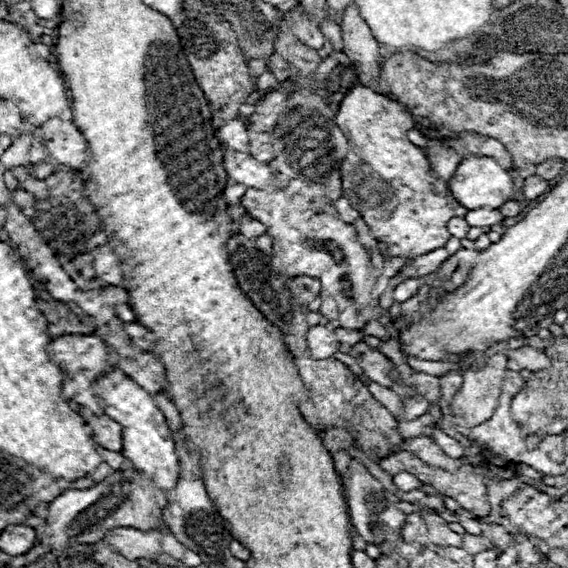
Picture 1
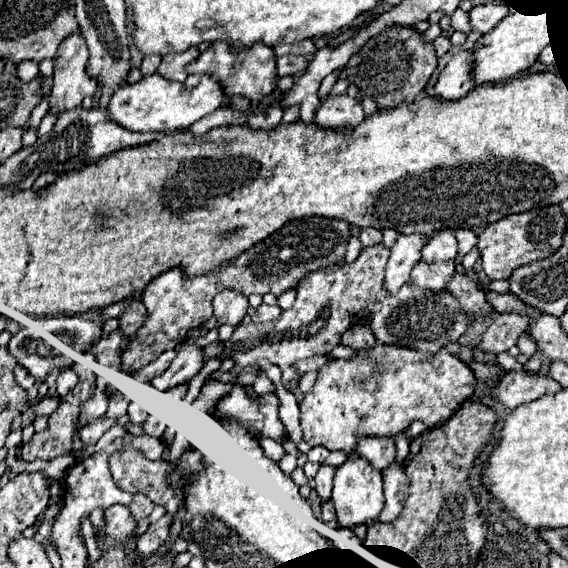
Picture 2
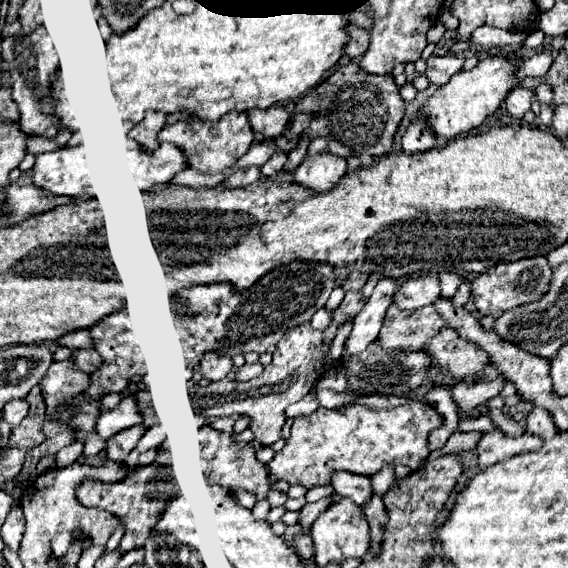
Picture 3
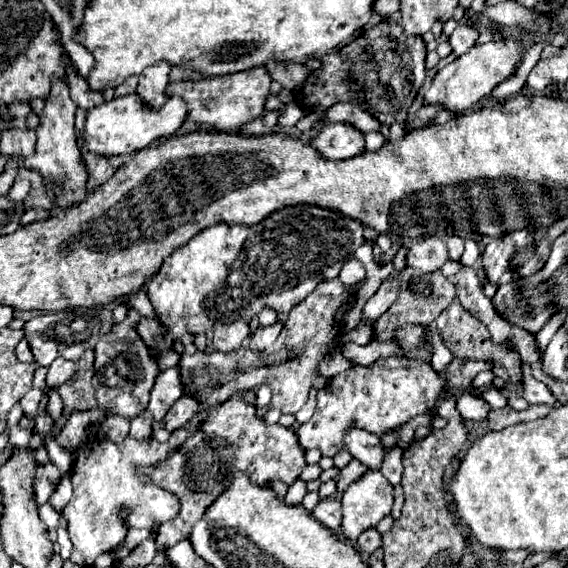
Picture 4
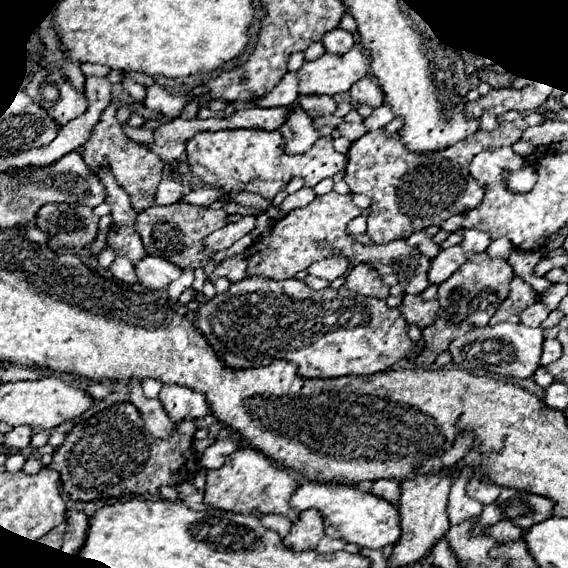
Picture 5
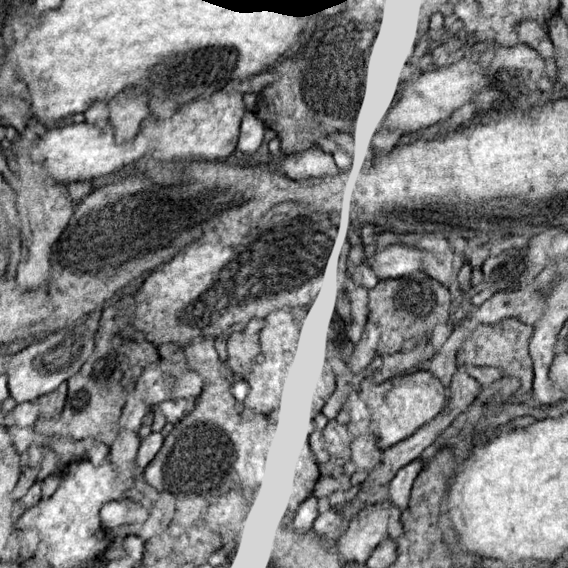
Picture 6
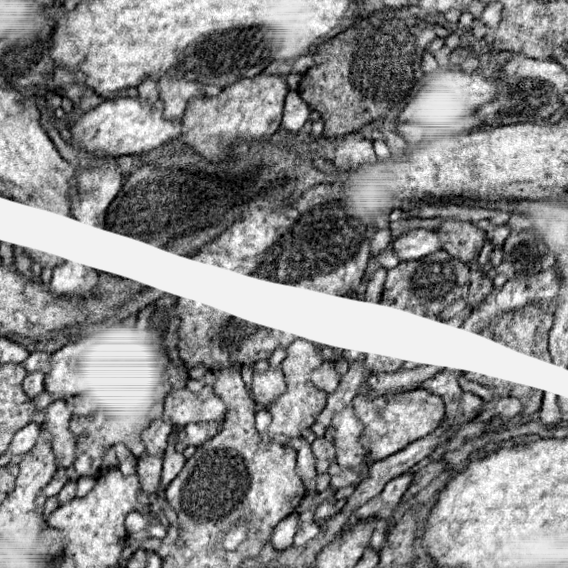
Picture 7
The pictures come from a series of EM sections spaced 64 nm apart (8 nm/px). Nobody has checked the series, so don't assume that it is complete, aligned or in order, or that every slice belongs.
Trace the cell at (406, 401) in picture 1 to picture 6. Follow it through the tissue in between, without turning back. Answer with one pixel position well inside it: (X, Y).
(128, 443)

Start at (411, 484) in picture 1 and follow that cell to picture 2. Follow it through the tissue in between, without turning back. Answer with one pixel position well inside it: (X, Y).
(68, 380)

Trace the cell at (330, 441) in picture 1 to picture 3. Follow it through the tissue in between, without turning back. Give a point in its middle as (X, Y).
(84, 360)

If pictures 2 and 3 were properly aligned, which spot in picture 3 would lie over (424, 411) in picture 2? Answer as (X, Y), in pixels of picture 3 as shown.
(402, 460)

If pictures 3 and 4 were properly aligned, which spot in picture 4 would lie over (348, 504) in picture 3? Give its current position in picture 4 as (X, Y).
(372, 469)

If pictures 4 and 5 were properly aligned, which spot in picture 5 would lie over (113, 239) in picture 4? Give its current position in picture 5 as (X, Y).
(414, 423)

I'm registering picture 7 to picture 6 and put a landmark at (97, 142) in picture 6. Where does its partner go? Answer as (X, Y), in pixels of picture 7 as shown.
(148, 116)

